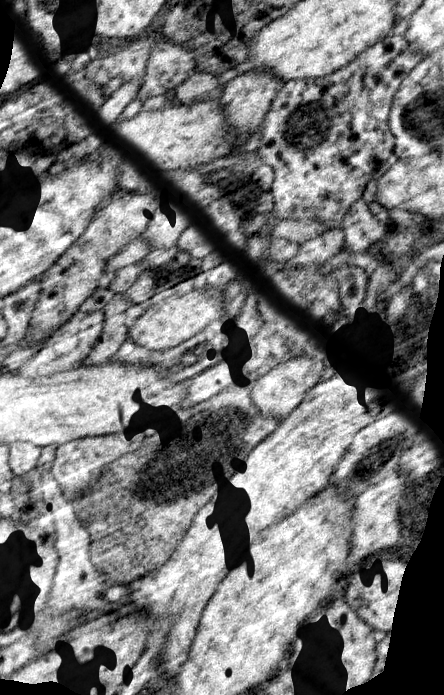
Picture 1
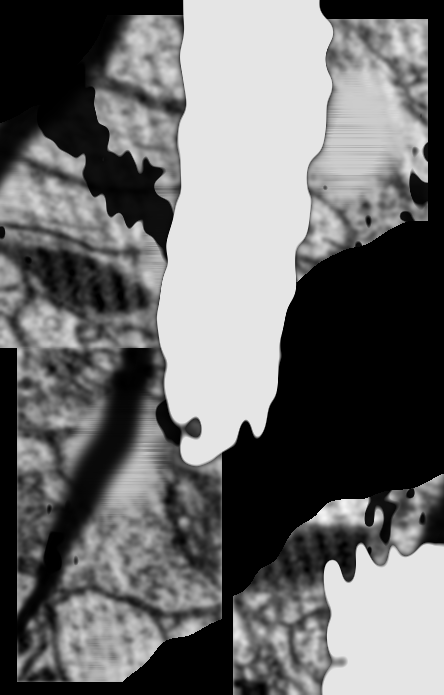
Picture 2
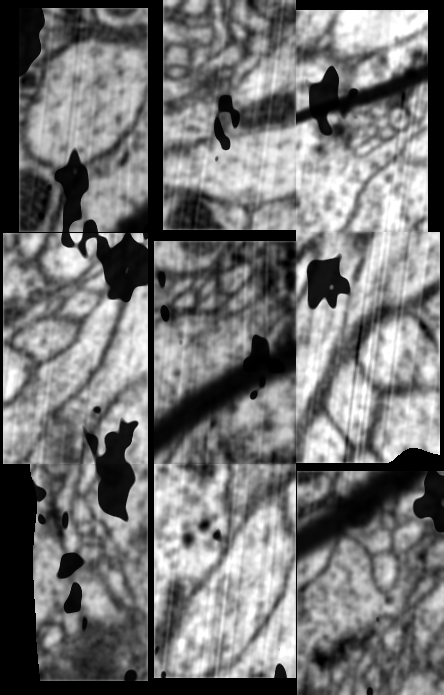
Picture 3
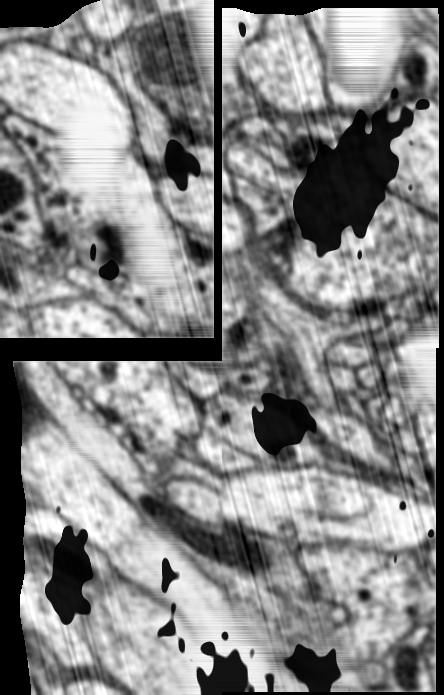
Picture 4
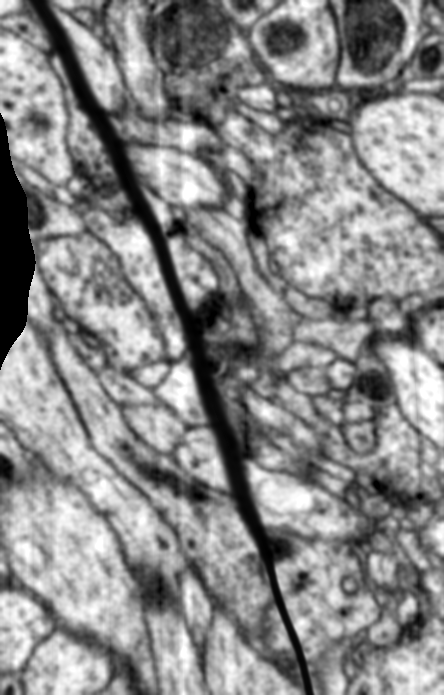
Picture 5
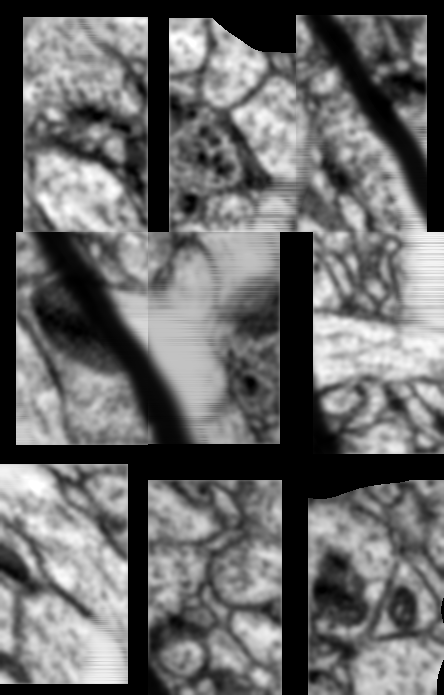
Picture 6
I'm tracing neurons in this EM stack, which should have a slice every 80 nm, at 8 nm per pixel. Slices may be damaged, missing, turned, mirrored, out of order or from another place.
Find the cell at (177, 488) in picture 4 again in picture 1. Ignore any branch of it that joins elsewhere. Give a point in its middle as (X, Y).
(282, 390)

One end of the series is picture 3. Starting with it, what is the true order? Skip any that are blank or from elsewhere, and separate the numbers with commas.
3, 5, 4, 2, 6, 1

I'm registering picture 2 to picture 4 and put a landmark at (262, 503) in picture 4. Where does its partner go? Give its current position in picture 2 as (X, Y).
(48, 324)

